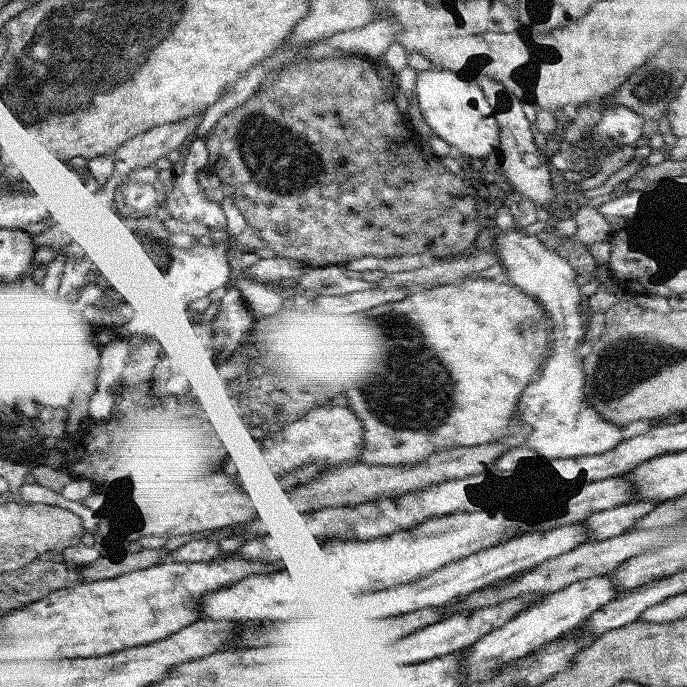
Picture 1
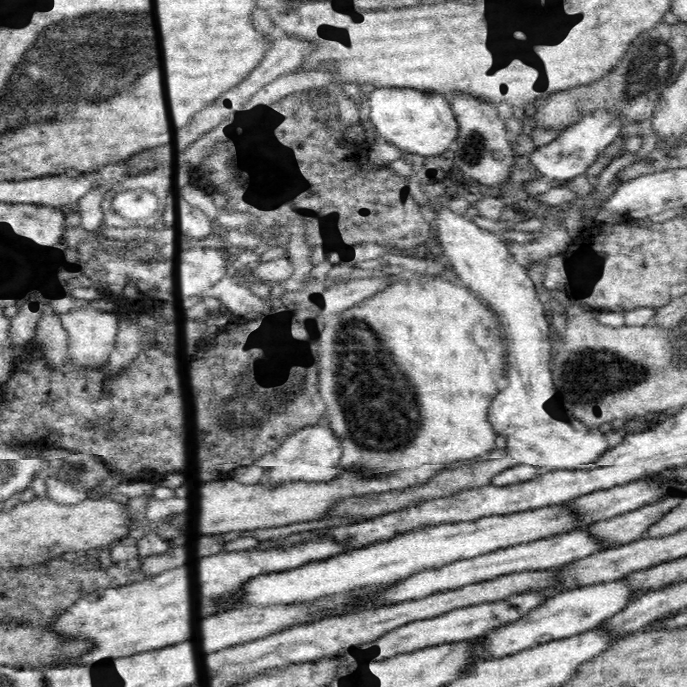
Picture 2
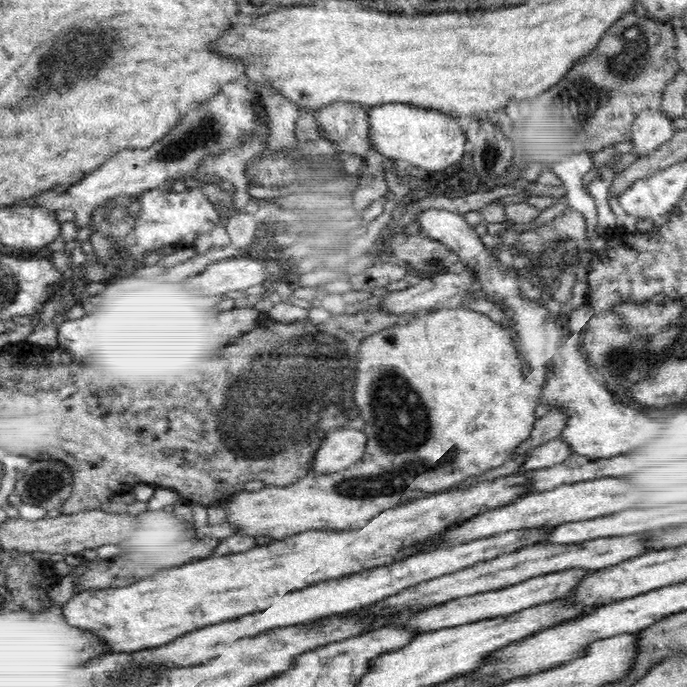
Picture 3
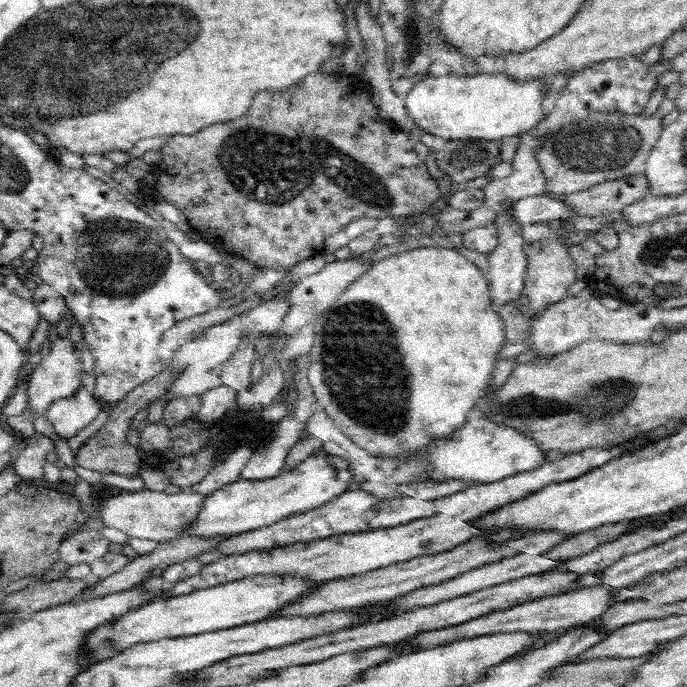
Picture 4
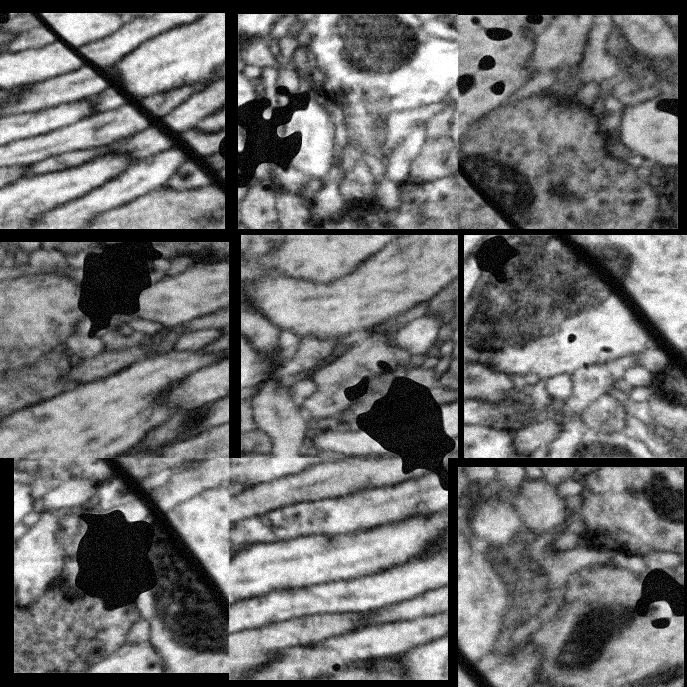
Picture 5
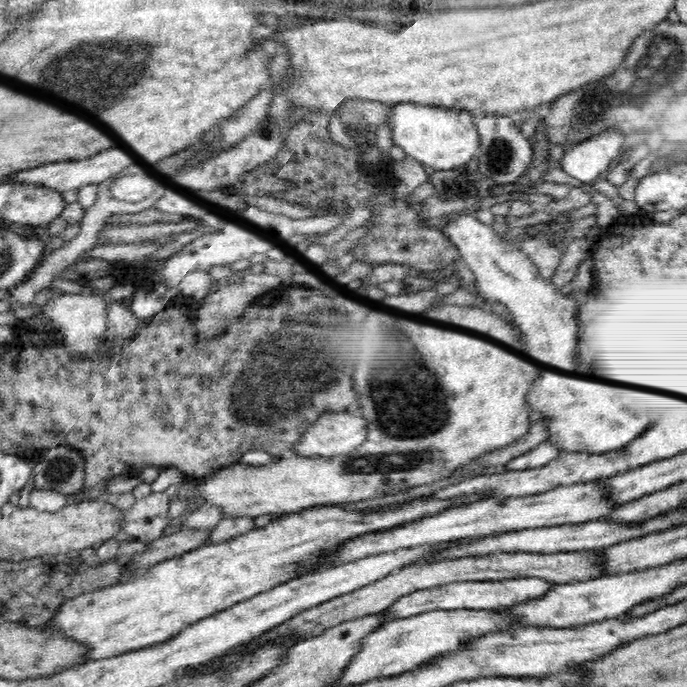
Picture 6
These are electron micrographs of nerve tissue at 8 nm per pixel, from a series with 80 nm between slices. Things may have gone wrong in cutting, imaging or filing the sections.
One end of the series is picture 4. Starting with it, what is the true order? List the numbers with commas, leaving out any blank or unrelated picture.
4, 5, 1, 2, 6, 3

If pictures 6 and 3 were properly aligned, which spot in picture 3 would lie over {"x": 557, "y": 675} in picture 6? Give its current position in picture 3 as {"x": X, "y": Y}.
{"x": 583, "y": 660}

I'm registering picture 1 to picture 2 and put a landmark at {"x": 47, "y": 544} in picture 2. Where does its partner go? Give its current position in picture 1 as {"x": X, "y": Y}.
{"x": 20, "y": 546}

